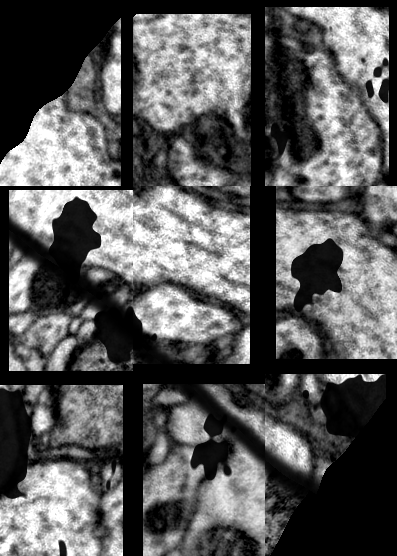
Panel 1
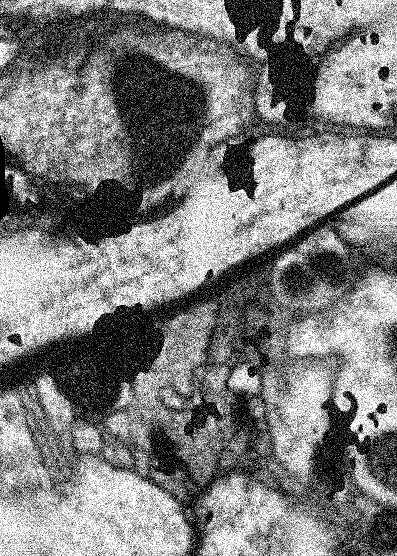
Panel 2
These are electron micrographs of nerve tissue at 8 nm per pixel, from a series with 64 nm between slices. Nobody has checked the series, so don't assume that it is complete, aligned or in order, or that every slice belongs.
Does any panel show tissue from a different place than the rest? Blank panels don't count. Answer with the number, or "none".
none

